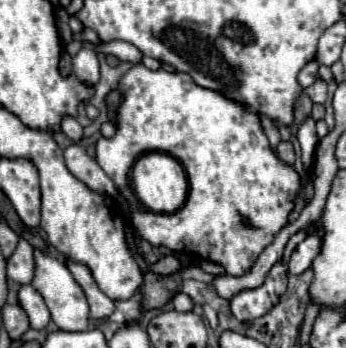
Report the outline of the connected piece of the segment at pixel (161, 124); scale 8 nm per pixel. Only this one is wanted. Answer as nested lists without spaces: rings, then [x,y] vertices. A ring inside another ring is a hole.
[[[134,64],[134,66],[120,78],[118,90],[122,92],[122,102],[120,102],[118,114],[116,114],[116,134],[114,134],[112,138],[104,138],[104,136],[102,136],[102,138],[96,142],[96,160],[98,160],[100,168],[112,178],[112,182],[116,184],[116,188],[122,190],[122,194],[124,194],[126,200],[130,202],[130,208],[132,208],[132,224],[134,224],[136,232],[138,232],[144,240],[148,240],[152,246],[166,246],[166,248],[176,250],[176,252],[188,252],[188,254],[200,256],[202,260],[212,260],[212,262],[216,262],[216,264],[222,264],[222,266],[226,268],[226,274],[240,276],[240,274],[248,272],[250,266],[254,264],[254,260],[260,256],[260,252],[274,240],[276,232],[280,232],[280,230],[286,226],[286,220],[288,220],[288,214],[290,214],[290,210],[292,210],[296,192],[298,192],[298,188],[300,188],[300,178],[298,178],[298,174],[294,172],[294,168],[292,168],[292,166],[286,166],[284,162],[280,162],[280,158],[272,152],[272,148],[270,148],[270,144],[268,144],[268,138],[266,138],[264,132],[262,132],[260,116],[246,112],[240,104],[236,104],[236,102],[232,102],[232,100],[226,100],[222,94],[218,94],[218,92],[214,92],[214,90],[200,88],[188,74],[182,74],[182,72],[166,72],[166,70],[162,70],[162,68],[156,70],[156,72],[152,72],[152,70],[148,70],[146,66],[142,66],[142,64]],[[144,152],[166,152],[166,154],[174,156],[174,158],[184,166],[184,170],[186,170],[186,174],[188,174],[188,182],[190,182],[190,192],[188,192],[186,204],[184,204],[180,210],[176,210],[176,212],[172,212],[172,214],[154,214],[154,212],[140,212],[140,210],[136,208],[134,196],[132,196],[132,192],[130,192],[130,188],[128,188],[128,172],[130,172],[134,160],[136,160],[140,154],[144,154]],[[244,218],[250,218],[252,224],[250,224],[250,226],[244,226],[244,224],[242,224]]]

